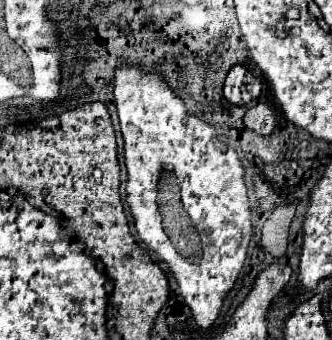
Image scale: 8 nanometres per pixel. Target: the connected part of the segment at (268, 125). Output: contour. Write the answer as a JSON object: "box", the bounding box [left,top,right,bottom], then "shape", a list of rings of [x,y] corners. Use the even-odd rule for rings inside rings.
{"box":[244,103,276,135],"shape":[[[257,103],[246,111],[244,125],[258,135],[270,135],[276,126],[275,112],[266,103]]]}

